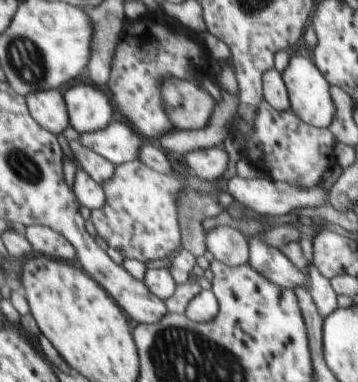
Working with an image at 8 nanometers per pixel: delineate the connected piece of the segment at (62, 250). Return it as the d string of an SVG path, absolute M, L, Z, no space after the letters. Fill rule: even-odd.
M49 225L30 226L27 228L27 234L37 254L65 260L75 260L79 256L76 244Z

